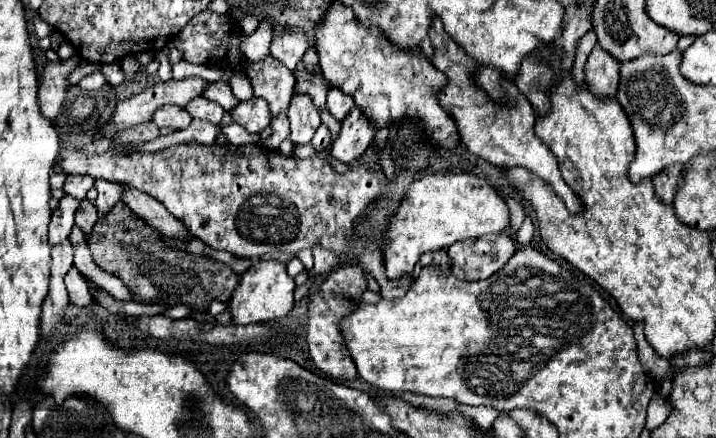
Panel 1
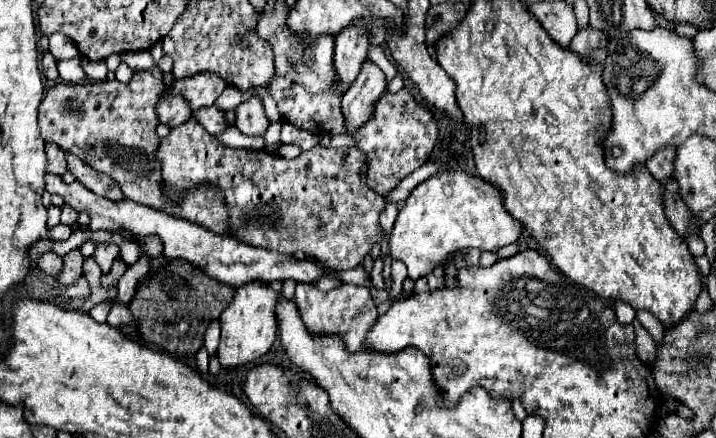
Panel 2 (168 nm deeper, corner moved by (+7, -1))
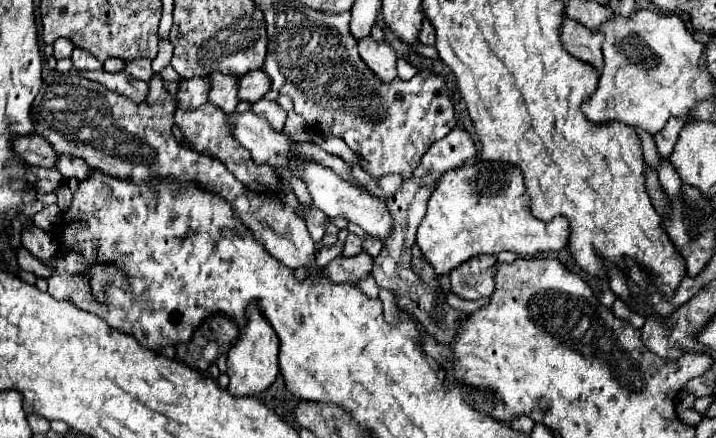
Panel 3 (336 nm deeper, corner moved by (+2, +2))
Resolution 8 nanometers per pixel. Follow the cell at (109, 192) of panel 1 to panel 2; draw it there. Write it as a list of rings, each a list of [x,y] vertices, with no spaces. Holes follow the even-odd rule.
[[[80,248],[68,252],[64,256],[64,268],[62,268],[62,276],[58,278],[58,282],[64,286],[76,284],[82,278],[82,260],[84,260],[84,256],[80,254]]]

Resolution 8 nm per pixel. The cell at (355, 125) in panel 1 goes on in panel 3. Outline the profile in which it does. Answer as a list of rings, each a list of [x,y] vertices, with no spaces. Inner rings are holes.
[[[365,37],[365,41],[359,41],[359,55],[369,65],[369,69],[377,73],[379,79],[393,81],[397,77],[397,55],[387,41],[375,41],[373,37]]]

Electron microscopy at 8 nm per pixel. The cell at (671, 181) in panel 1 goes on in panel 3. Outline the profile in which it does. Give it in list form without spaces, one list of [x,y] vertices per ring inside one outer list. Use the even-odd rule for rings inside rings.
[[[677,117],[677,119],[669,119],[667,125],[665,125],[665,129],[661,129],[661,133],[653,135],[653,139],[655,139],[655,143],[657,143],[659,155],[663,155],[663,157],[669,157],[669,155],[671,155],[673,145],[675,145],[675,141],[677,141],[679,131],[681,131],[683,125],[685,125],[685,123],[683,123],[679,117]]]

